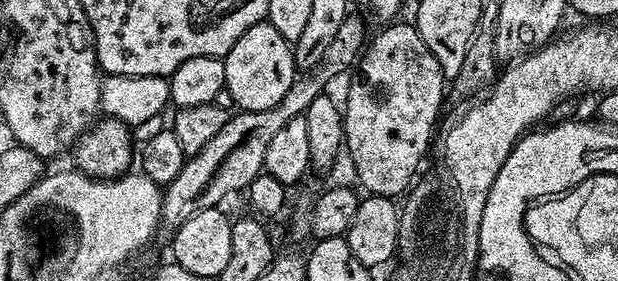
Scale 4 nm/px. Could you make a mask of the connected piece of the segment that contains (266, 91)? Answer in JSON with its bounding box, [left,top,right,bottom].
[222,19,298,113]

